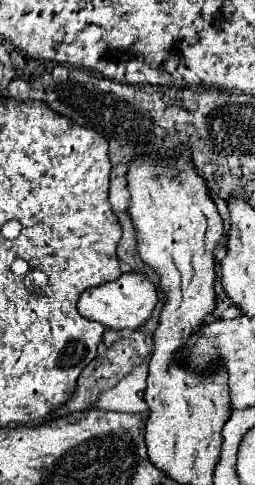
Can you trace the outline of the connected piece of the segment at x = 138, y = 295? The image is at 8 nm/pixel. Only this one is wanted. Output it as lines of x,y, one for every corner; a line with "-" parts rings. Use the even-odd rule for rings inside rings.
129,271
121,273
115,281
83,291
77,301
77,311
85,319
99,321
109,329
139,329
151,317
157,303
159,303
157,287
147,279
147,275
143,271

